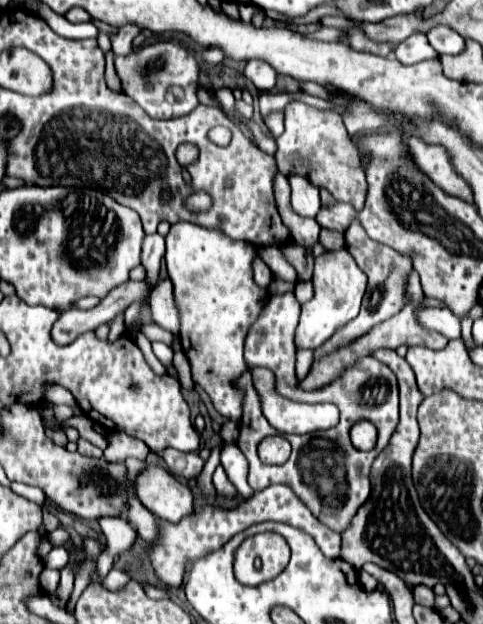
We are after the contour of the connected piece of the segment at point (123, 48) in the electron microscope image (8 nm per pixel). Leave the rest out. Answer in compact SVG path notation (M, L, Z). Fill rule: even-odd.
M132 23L120 27L118 33L110 37L110 39L112 39L114 53L116 53L116 55L130 55L130 53L134 51L134 47L132 47L132 39L134 39L140 31L142 31L142 29L140 29L138 25L132 25Z

